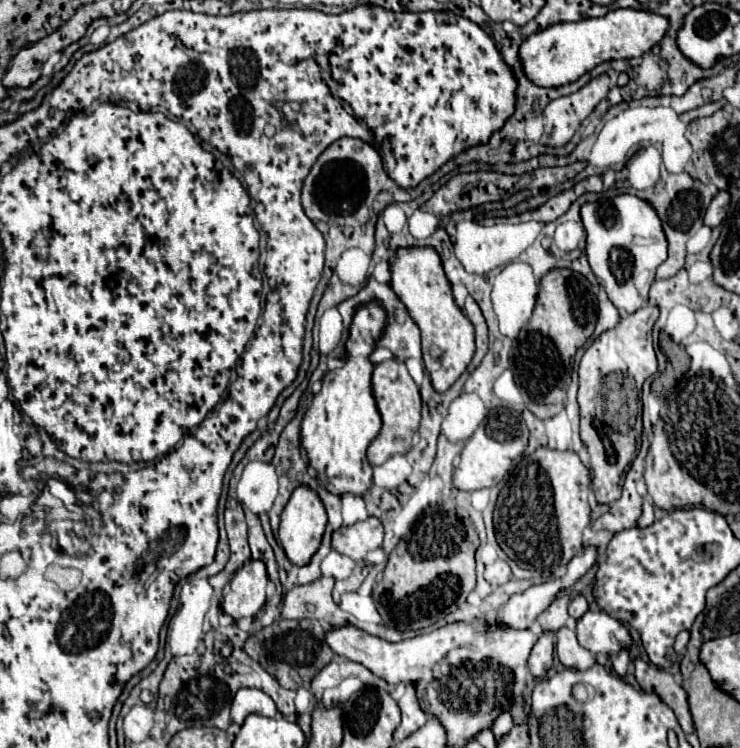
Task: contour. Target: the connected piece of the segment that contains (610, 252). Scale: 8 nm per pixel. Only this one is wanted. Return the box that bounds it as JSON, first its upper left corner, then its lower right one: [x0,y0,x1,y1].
[582,194,666,316]

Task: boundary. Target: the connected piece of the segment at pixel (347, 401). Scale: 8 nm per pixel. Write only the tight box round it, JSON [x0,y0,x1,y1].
[300,300,386,496]

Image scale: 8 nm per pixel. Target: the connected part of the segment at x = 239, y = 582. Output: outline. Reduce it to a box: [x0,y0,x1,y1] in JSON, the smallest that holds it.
[222,560,268,618]

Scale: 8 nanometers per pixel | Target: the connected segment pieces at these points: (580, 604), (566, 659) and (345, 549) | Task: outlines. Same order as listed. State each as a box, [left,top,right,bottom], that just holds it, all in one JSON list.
[[568,594,588,620],[556,628,596,670],[332,516,384,562]]

